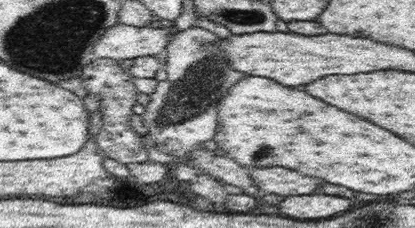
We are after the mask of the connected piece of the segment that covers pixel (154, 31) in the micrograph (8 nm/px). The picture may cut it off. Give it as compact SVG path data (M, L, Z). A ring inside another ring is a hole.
M122 23L104 31L95 42L94 57L111 58L119 61L142 56L156 56L172 40L173 26L170 28L138 27Z

